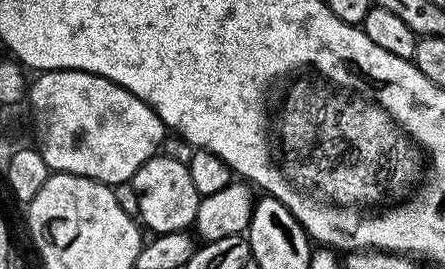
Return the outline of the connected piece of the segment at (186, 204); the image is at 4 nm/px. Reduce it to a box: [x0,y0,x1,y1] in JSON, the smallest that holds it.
[131,155,202,234]

